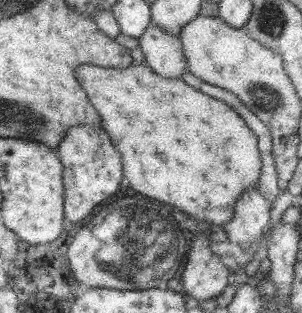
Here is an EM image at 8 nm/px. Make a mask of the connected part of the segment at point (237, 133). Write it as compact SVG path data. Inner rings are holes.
M145 61L128 68L88 64L81 66L76 76L92 104L96 104L100 116L104 116L101 126L112 136L116 148L120 148L124 156L124 174L136 192L172 204L209 223L212 229L232 223L236 217L236 203L247 190L259 187L264 167L259 138L236 108L203 93L182 78L156 74Z

